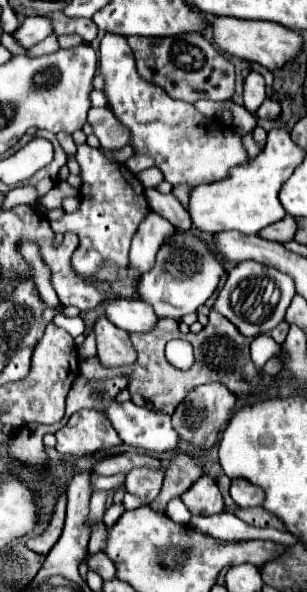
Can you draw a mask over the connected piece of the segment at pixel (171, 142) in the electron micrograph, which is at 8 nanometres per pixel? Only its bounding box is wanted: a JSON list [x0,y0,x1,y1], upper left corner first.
[99,33,251,187]

